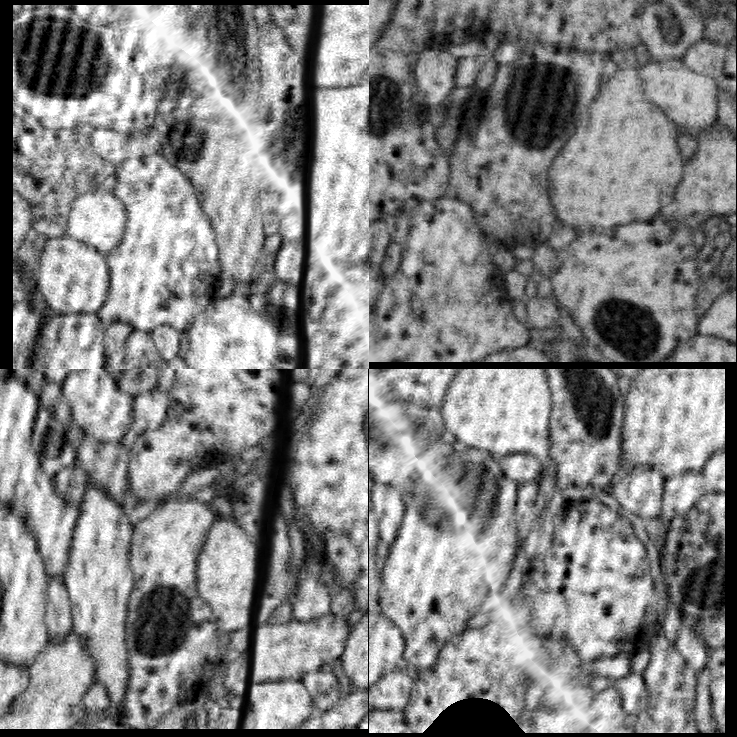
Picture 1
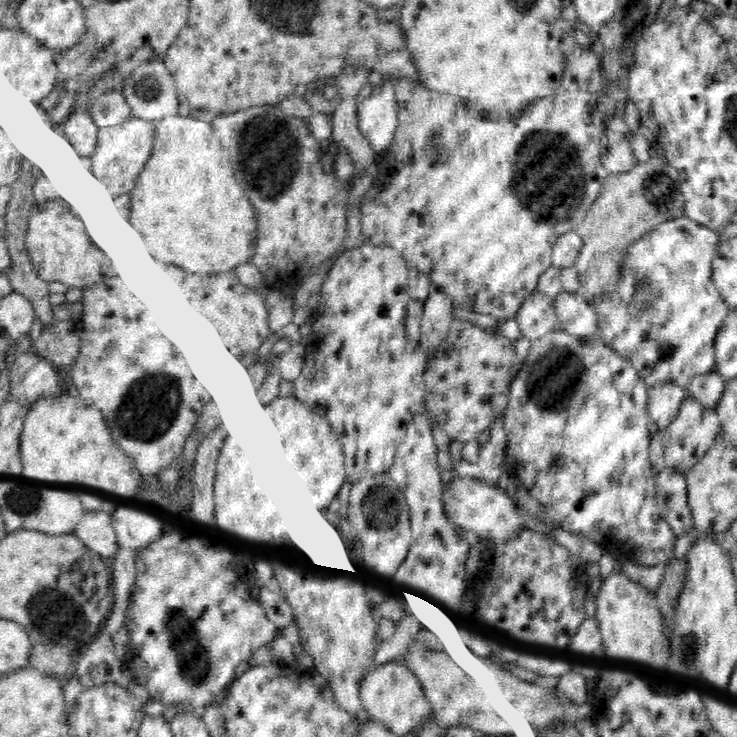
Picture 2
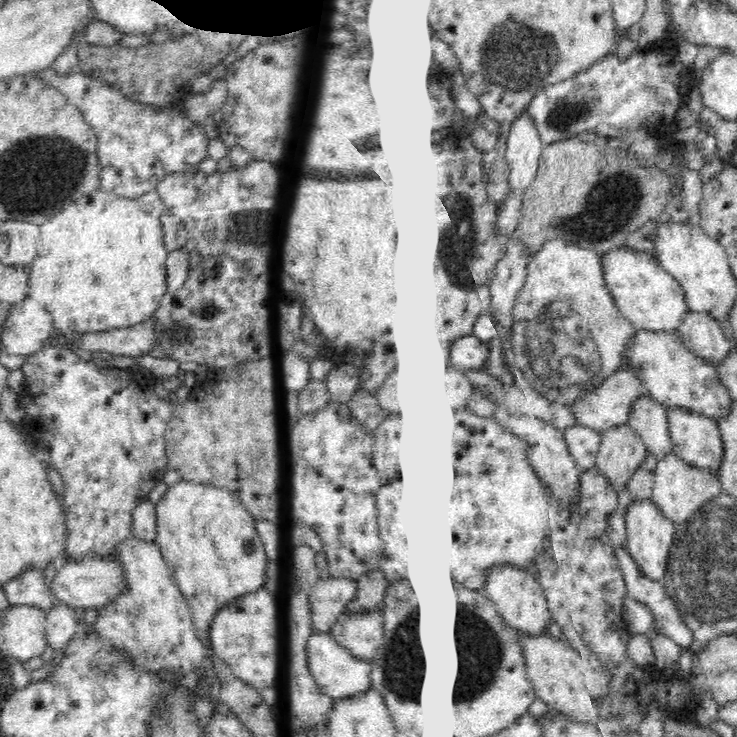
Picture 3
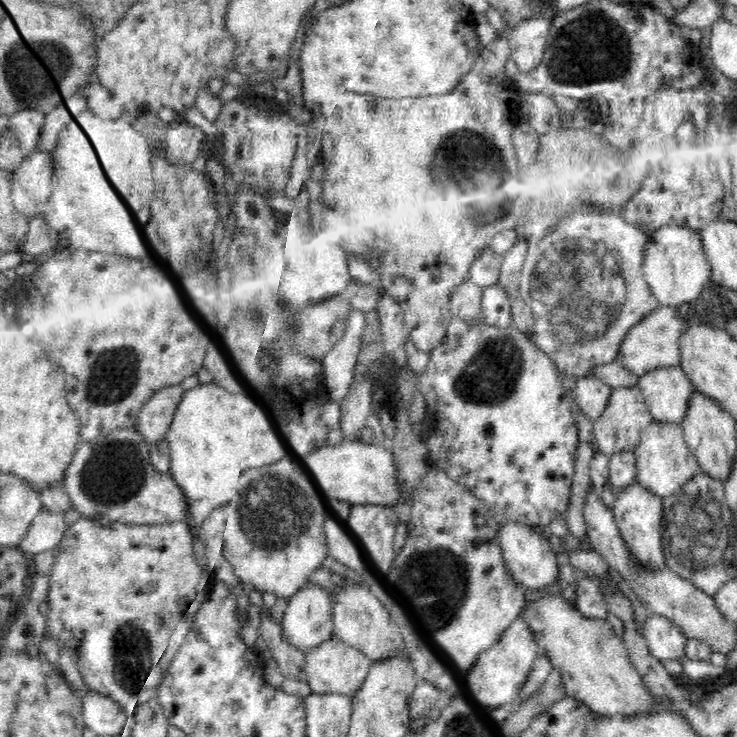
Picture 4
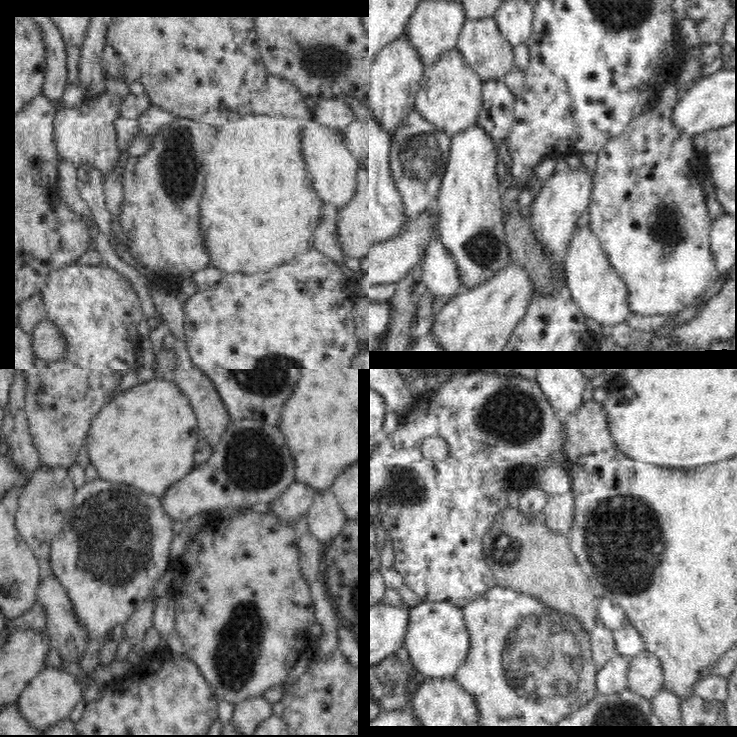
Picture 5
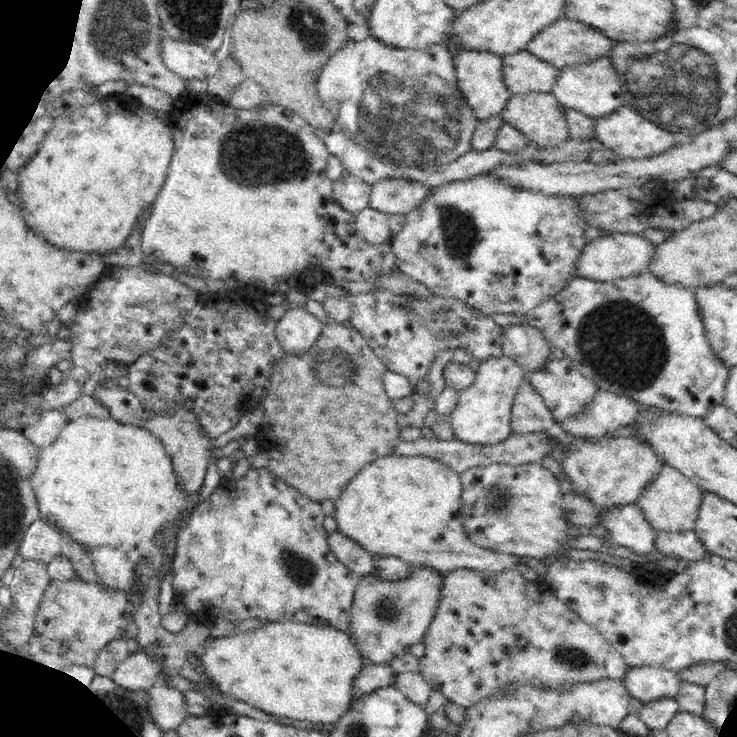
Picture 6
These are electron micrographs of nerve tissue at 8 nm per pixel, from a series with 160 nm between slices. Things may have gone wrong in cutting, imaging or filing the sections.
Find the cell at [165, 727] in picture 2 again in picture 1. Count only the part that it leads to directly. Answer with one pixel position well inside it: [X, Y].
[634, 697]

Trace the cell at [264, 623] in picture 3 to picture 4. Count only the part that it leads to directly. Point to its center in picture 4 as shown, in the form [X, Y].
[271, 520]

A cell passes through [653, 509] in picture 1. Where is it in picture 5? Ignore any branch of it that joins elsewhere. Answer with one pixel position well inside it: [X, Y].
[294, 502]

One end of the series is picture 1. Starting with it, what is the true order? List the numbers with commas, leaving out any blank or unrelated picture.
1, 2, 5, 4, 6, 3

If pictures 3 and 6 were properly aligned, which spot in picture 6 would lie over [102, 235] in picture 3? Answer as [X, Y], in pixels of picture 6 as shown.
[72, 476]

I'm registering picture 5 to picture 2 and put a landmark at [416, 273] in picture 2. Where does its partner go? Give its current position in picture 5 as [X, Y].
[35, 289]

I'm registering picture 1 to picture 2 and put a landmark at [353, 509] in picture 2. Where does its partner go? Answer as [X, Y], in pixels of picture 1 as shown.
[430, 444]

